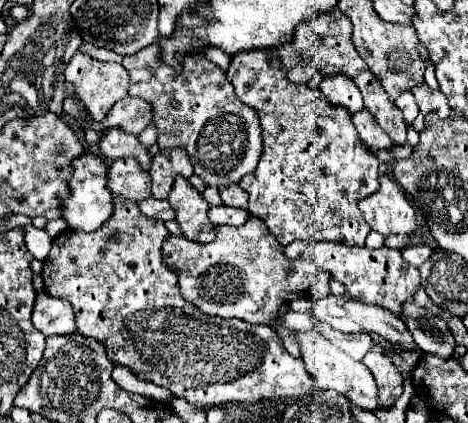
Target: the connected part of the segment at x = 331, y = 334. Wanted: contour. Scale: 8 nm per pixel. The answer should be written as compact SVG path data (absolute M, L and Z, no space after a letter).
M318 324L318 328L322 330L322 334L324 334L326 340L330 340L332 344L336 344L342 352L346 352L348 356L352 356L354 360L362 360L366 356L368 348L372 346L370 334L350 336L350 334L342 334L342 332L330 328L328 324Z

